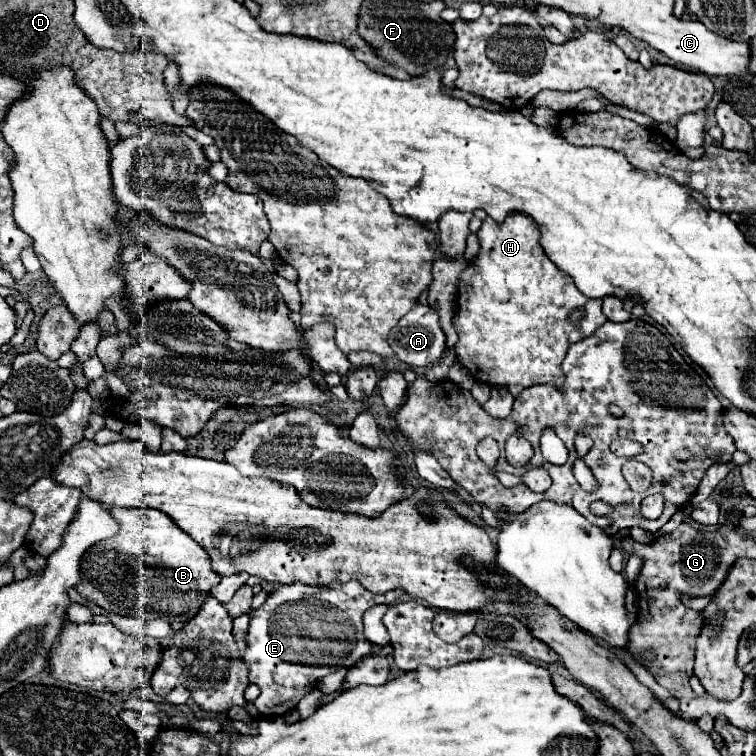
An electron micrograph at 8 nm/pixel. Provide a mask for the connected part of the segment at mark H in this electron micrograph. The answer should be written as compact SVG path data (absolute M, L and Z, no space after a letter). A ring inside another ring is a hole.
M509 214L503 224L495 224L491 218L485 218L477 238L481 244L479 254L461 272L457 286L457 314L453 316L453 326L459 334L459 342L455 344L457 360L473 374L473 378L477 378L477 382L505 386L513 396L535 384L555 384L561 388L565 380L561 360L565 358L569 344L587 338L607 322L601 312L601 300L583 296L575 288L573 280L551 264L539 246L537 224L529 216Z

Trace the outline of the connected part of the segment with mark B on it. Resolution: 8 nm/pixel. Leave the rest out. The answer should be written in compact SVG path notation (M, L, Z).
M111 508L111 516L119 522L119 532L105 540L105 544L93 544L83 554L77 592L107 612L141 620L161 618L173 628L181 628L181 624L199 612L209 588L221 580L211 568L207 552L195 544L191 536L175 528L175 522L163 516L163 512L147 508Z

